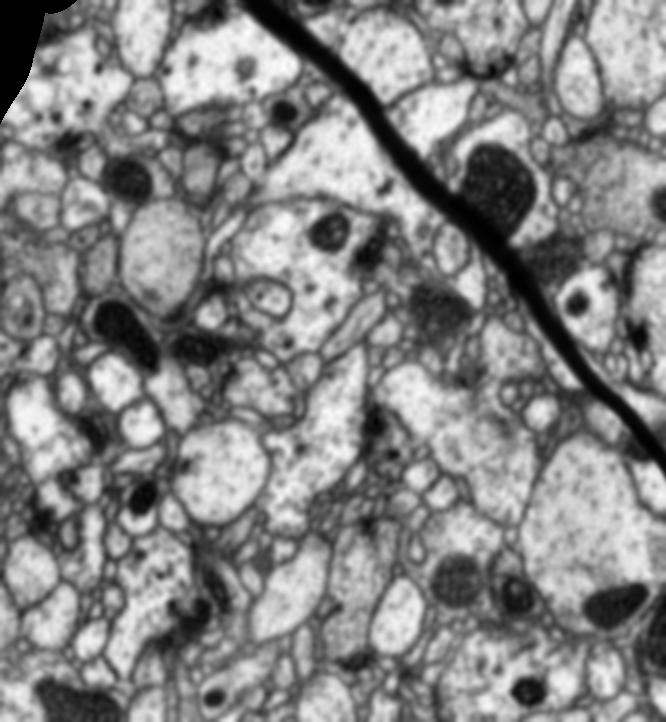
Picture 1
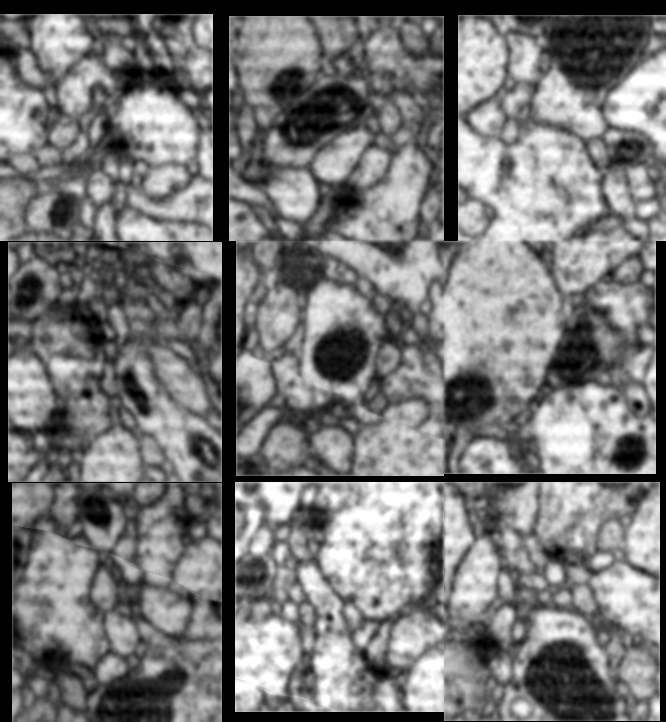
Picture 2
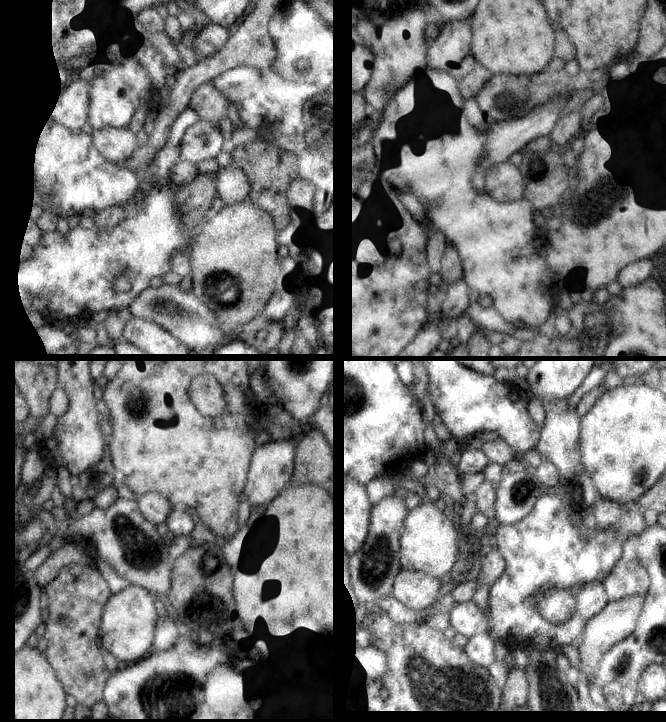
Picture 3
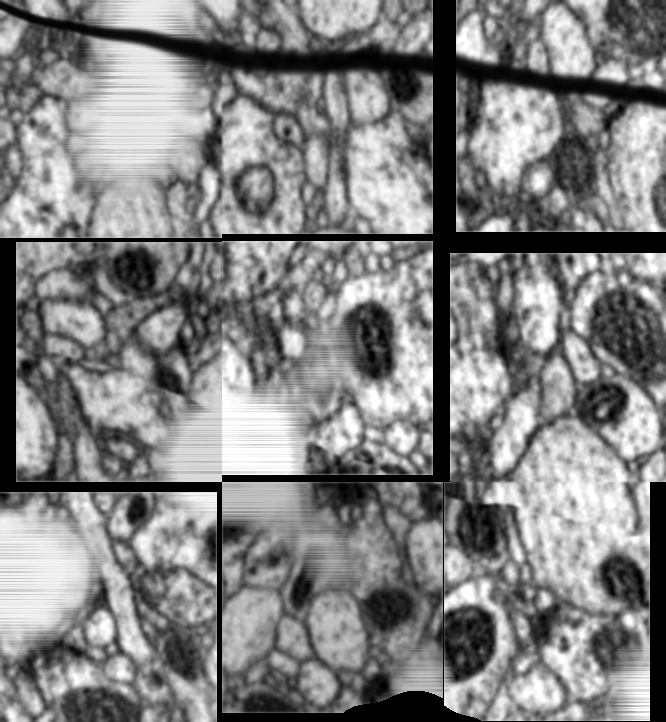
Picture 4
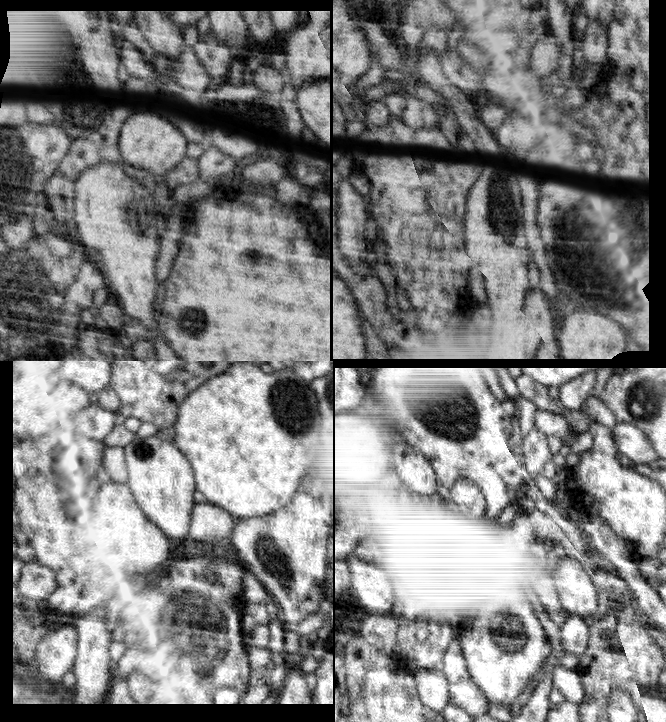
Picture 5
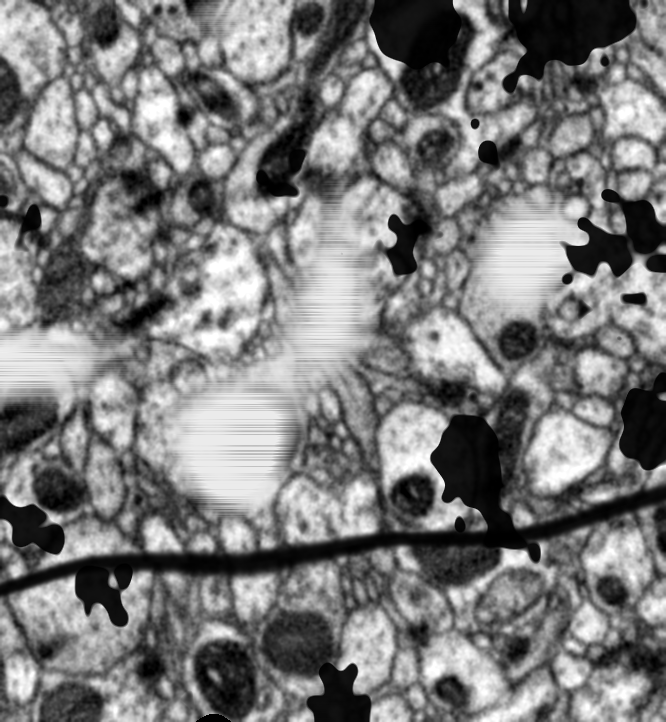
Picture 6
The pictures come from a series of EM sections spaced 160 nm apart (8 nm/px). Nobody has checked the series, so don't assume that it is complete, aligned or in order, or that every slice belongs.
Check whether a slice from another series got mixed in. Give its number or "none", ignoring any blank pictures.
5

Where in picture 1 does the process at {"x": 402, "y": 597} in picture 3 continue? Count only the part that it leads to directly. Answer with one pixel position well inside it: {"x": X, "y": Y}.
{"x": 52, "y": 625}

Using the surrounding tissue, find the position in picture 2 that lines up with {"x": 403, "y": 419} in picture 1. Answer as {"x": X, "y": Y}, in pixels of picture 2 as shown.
{"x": 283, "y": 679}

